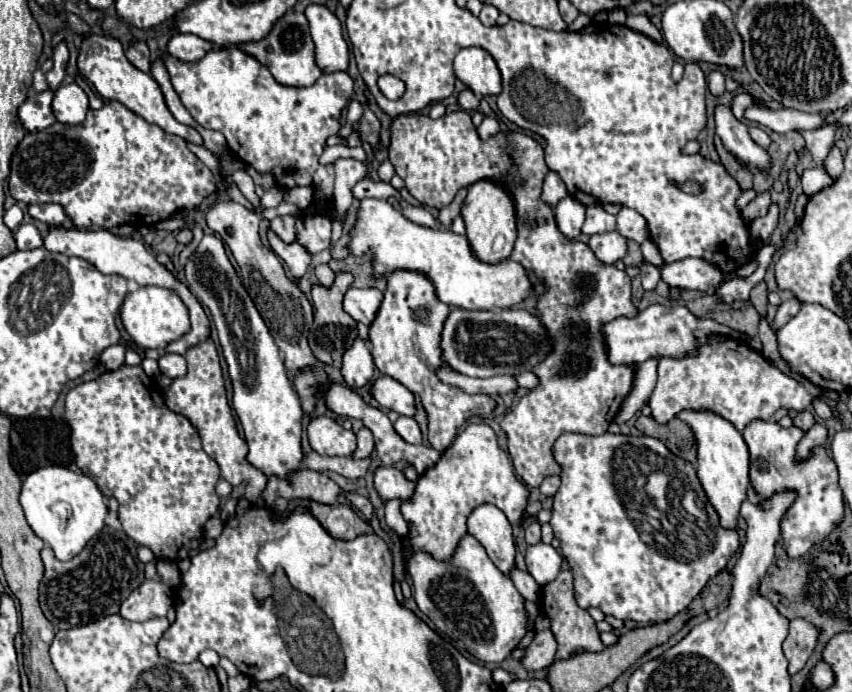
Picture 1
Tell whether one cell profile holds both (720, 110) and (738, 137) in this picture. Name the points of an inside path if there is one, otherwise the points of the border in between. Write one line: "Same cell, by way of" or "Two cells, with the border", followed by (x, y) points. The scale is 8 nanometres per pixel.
Same cell, by way of (726, 116)

